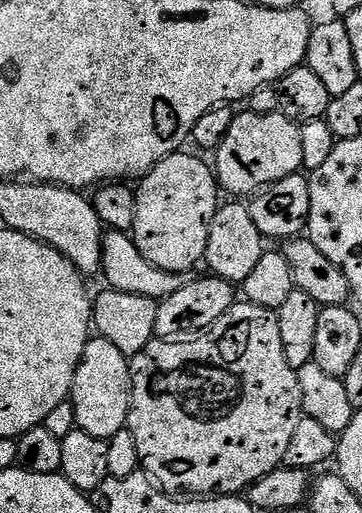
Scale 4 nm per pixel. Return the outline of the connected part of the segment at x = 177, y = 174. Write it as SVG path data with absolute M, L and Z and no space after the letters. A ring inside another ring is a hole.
M196 153L167 155L149 169L136 187L135 224L131 237L135 248L163 272L185 274L205 257L211 220L219 209L219 183L212 165Z

